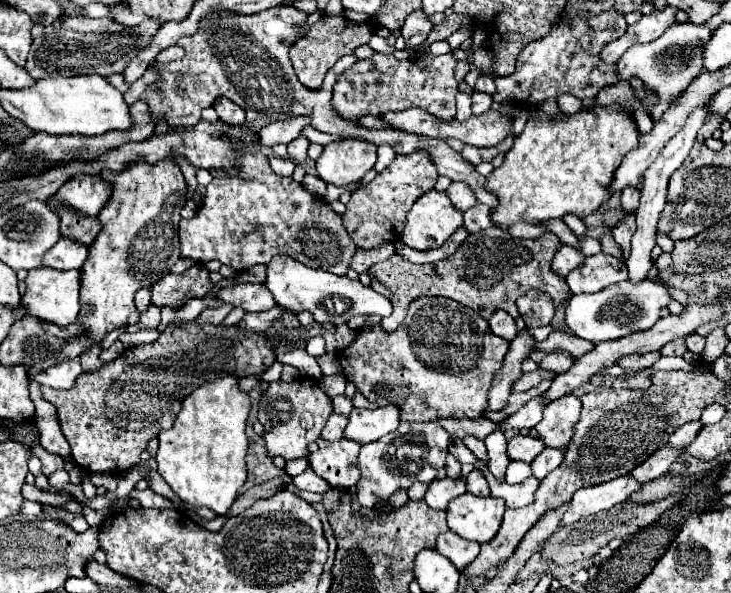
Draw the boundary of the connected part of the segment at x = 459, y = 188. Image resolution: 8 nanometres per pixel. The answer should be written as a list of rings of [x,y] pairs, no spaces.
[[[453,182],[449,188],[447,188],[447,196],[451,200],[451,204],[461,210],[461,212],[467,212],[469,208],[473,208],[477,204],[477,198],[473,194],[473,190],[469,190],[469,186],[465,186],[465,182]]]

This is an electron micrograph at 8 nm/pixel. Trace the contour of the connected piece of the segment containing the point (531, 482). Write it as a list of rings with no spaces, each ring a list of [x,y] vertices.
[[[493,476],[487,478],[489,486],[491,486],[491,496],[495,498],[505,498],[507,508],[523,508],[529,506],[535,498],[535,492],[539,488],[537,478],[529,476],[525,482],[521,484],[507,484],[507,482],[497,482]]]

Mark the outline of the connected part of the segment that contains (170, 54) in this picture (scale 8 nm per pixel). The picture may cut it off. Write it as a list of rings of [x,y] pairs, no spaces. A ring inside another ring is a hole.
[[[169,46],[169,48],[161,50],[161,54],[157,54],[159,62],[173,62],[173,60],[181,60],[181,58],[183,58],[181,46]]]

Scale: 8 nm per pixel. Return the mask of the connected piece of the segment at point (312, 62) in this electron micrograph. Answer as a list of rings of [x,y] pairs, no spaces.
[[[323,16],[319,22],[315,22],[311,26],[311,30],[291,48],[291,62],[293,62],[293,68],[299,76],[299,80],[309,86],[309,88],[319,88],[323,78],[325,78],[325,72],[343,56],[347,54],[353,54],[355,48],[359,48],[361,44],[367,44],[371,38],[371,30],[367,28],[367,24],[357,24],[357,22],[351,22],[343,16]]]

